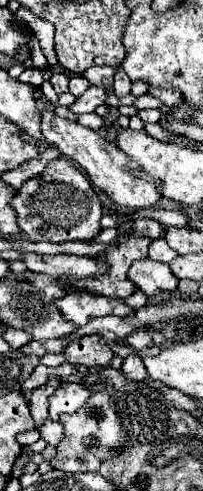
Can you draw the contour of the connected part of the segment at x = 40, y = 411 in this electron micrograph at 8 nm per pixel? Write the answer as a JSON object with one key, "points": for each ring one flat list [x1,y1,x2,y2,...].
{"points":[[49,378,45,386,33,390,29,396,29,408,31,408,31,416,35,420,37,430,49,420,49,396,55,392,59,384,61,384,61,378]]}

